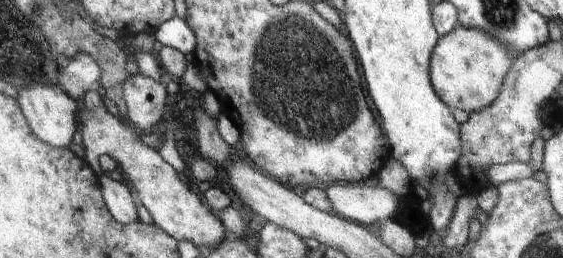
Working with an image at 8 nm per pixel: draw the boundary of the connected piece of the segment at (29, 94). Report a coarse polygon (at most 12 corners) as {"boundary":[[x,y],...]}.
{"boundary":[[33,83],[17,103],[40,141],[69,145],[78,103],[58,85]]}

